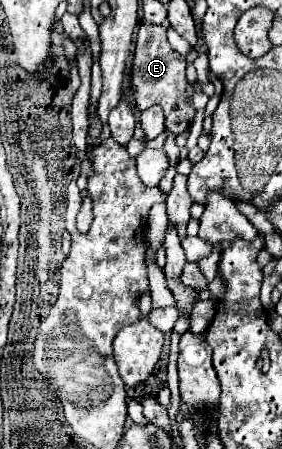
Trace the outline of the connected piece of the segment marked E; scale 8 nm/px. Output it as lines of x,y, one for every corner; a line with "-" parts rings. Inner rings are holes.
139,25
137,31
137,45
135,45
135,59
133,59
133,73
131,73
131,85
135,91
137,107
149,109
151,105
161,105
165,113
165,125
173,133
183,133
191,127
195,109
185,99
185,57
175,53
167,41
167,27
165,25

